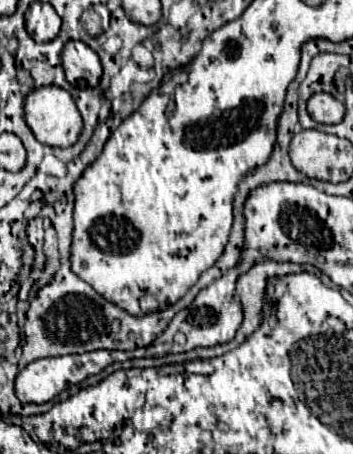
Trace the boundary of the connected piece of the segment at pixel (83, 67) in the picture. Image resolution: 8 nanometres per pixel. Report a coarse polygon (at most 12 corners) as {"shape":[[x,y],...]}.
{"shape":[[80,40],[62,50],[66,80],[94,88],[102,66],[98,54]]}

